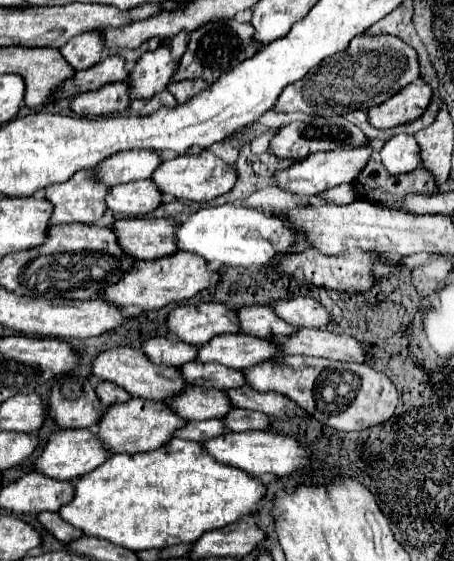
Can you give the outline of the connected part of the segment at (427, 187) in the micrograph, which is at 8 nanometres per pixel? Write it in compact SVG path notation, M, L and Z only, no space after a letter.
M372 153L366 167L352 183L358 199L394 209L398 199L406 195L432 195L436 185L434 177L428 169L416 169L404 175L390 175L386 167L382 167L378 153Z

